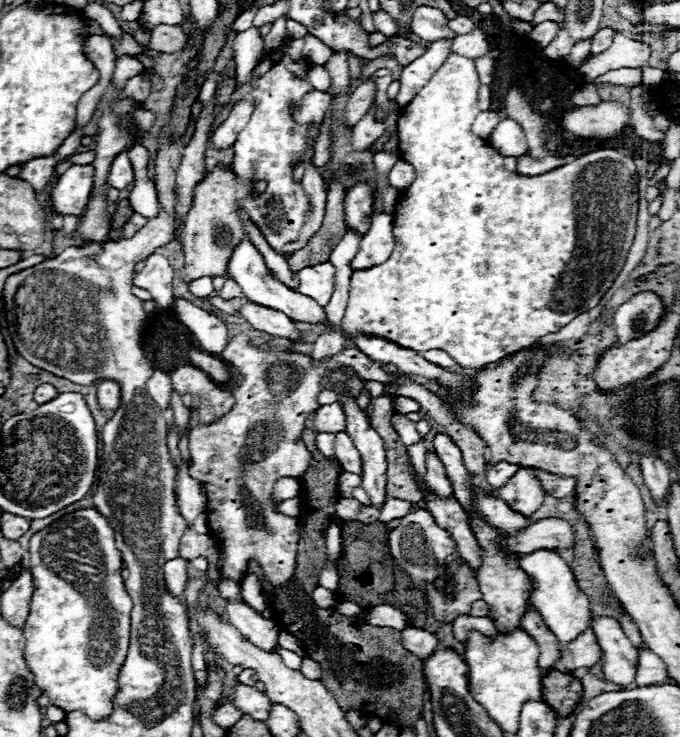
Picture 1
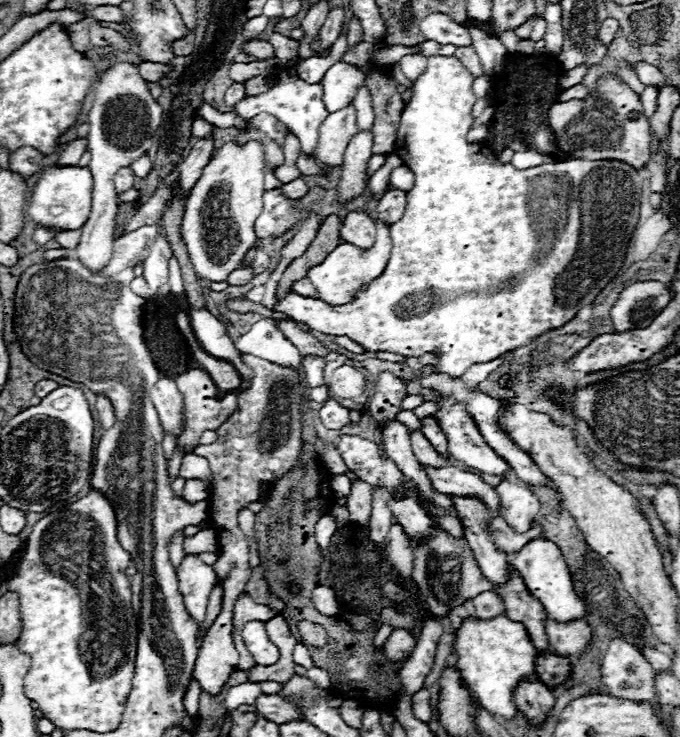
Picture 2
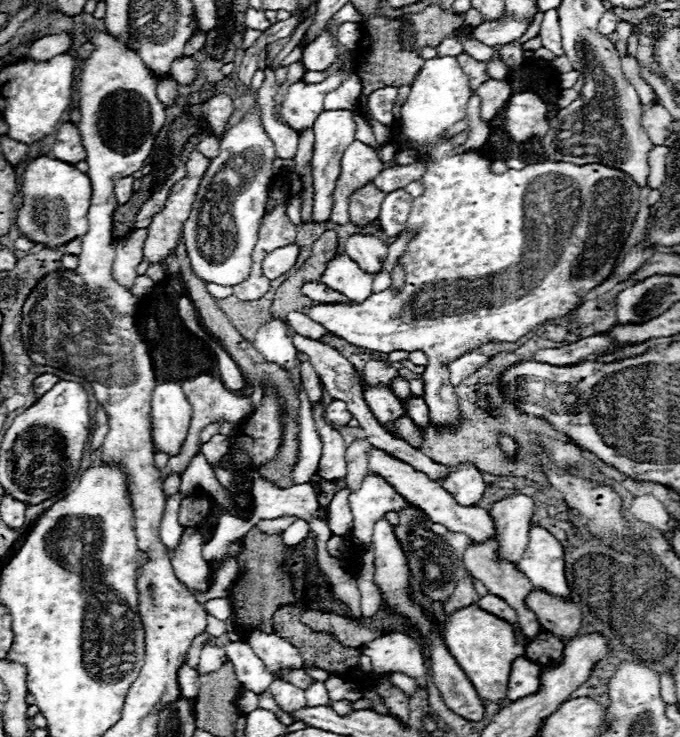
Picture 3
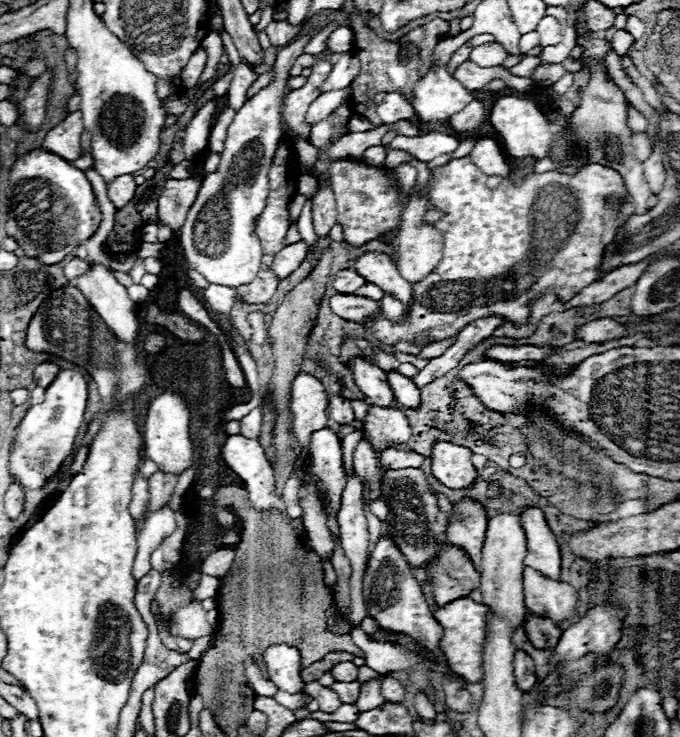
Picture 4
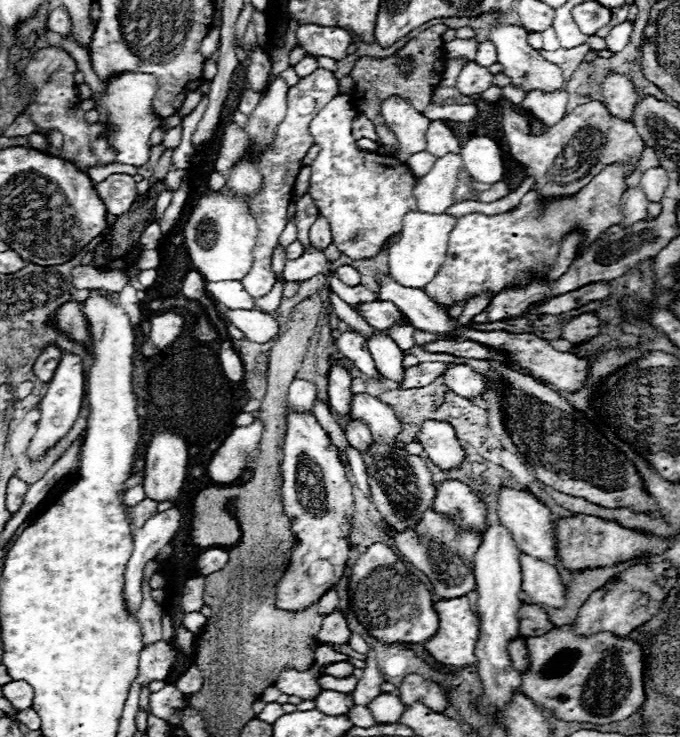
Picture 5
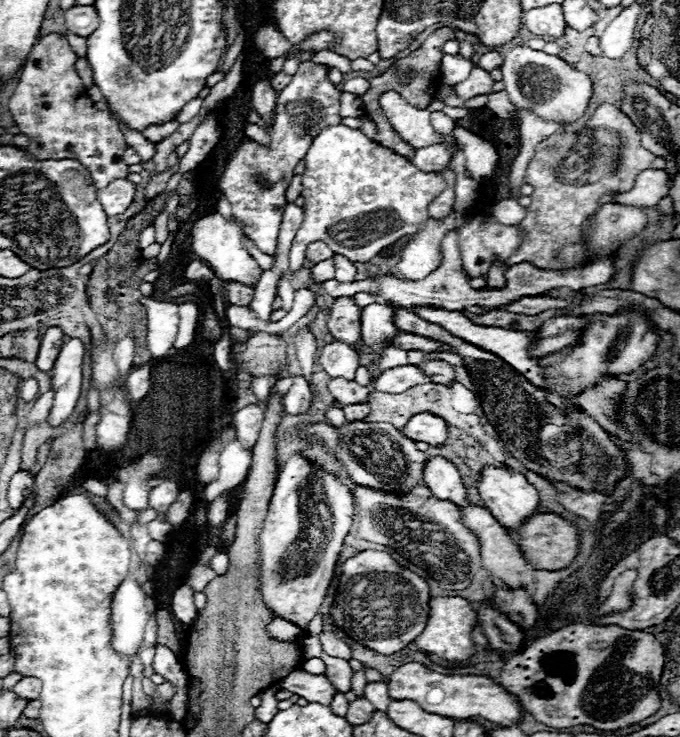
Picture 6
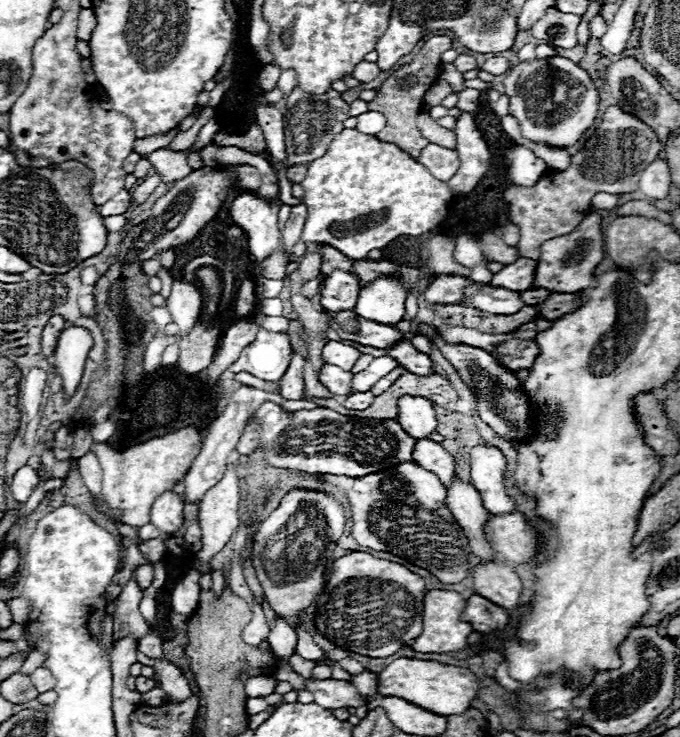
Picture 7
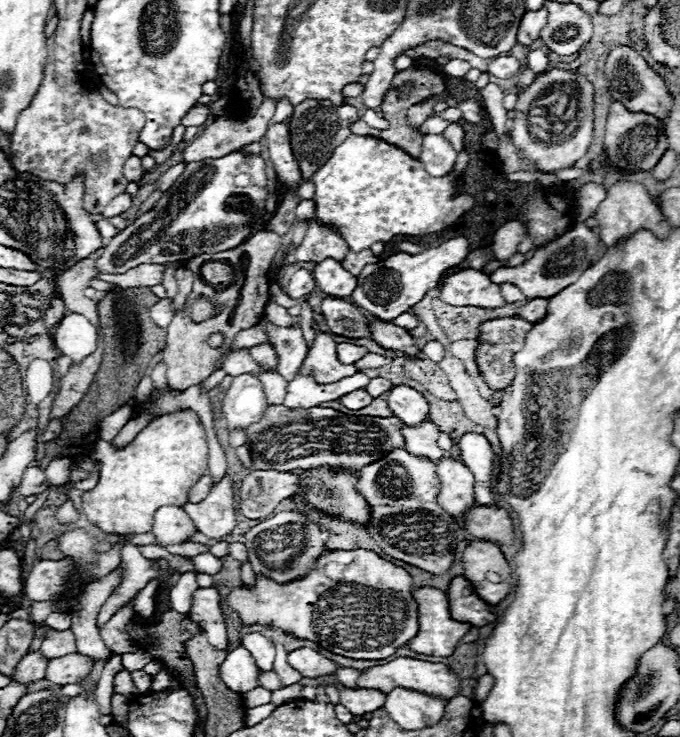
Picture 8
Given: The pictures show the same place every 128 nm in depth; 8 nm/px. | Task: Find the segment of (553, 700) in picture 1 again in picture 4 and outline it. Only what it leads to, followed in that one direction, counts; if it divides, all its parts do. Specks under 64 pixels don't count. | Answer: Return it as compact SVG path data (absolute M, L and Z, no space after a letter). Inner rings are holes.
M532 616L526 622L526 634L528 634L530 644L536 650L548 650L548 648L554 648L558 644L562 630L556 624L552 624L552 620Z

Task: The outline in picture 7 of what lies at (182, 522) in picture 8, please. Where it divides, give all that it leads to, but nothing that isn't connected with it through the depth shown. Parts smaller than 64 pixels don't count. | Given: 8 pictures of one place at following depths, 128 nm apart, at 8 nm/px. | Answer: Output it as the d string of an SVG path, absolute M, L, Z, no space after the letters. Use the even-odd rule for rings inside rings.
M164 492L152 504L150 522L156 524L162 534L172 534L184 522L182 508L184 508L184 504L182 504L182 500L180 500L180 496L176 492Z

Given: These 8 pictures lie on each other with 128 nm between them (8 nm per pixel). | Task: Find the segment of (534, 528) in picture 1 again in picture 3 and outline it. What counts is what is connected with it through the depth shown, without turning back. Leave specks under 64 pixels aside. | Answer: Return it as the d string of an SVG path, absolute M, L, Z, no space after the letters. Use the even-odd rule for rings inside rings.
M370 448L368 450L368 472L376 474L380 478L384 478L390 486L394 486L396 492L400 492L410 504L414 504L416 508L420 508L434 524L442 524L446 526L450 532L460 532L466 534L468 538L472 538L474 542L486 542L486 540L494 540L496 538L496 528L494 528L494 520L490 516L488 510L478 508L478 506L460 506L454 502L454 498L442 488L440 482L432 482L428 480L428 476L424 476L424 472L416 472L410 464L404 464L402 460L390 456L388 452L380 450L380 448Z

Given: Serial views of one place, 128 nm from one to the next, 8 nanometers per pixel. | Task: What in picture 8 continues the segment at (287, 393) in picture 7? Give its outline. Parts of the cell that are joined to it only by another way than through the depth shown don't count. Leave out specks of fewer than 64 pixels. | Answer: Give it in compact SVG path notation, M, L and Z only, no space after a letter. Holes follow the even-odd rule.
M268 324L266 326L266 334L270 338L270 342L274 344L276 352L278 352L278 374L286 380L292 382L294 376L298 374L304 358L306 358L306 342L302 338L302 330L300 328L286 328L286 326L276 326L276 324Z

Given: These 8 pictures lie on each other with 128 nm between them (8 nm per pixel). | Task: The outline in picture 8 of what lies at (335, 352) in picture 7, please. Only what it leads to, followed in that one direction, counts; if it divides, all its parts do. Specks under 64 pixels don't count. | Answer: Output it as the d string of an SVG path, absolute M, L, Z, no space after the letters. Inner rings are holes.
M342 342L342 344L336 344L336 356L342 364L354 364L356 360L360 360L368 350L364 346L356 346L356 344L350 344L350 342Z

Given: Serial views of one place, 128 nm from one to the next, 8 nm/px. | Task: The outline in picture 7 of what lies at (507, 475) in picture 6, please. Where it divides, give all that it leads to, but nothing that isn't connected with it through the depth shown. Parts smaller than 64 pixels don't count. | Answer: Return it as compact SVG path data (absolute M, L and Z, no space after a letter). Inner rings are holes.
M476 446L470 452L470 476L472 486L480 492L484 508L490 514L512 514L518 508L518 502L508 496L506 484L506 458L494 446Z

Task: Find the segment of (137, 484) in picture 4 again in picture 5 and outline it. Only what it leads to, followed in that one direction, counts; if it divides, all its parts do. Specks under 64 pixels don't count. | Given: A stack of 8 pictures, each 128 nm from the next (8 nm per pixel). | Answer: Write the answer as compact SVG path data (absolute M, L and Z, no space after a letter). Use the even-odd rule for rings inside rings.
M134 486L134 488L128 488L122 496L122 502L126 506L136 506L140 500L144 500L144 488L142 486Z

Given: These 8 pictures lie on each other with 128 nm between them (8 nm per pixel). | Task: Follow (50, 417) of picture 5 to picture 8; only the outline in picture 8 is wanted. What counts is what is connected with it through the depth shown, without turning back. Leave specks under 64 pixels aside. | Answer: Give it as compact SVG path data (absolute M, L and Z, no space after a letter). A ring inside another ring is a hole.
M66 314L54 330L54 346L62 356L70 358L74 366L92 354L96 350L96 344L96 328L80 314Z

